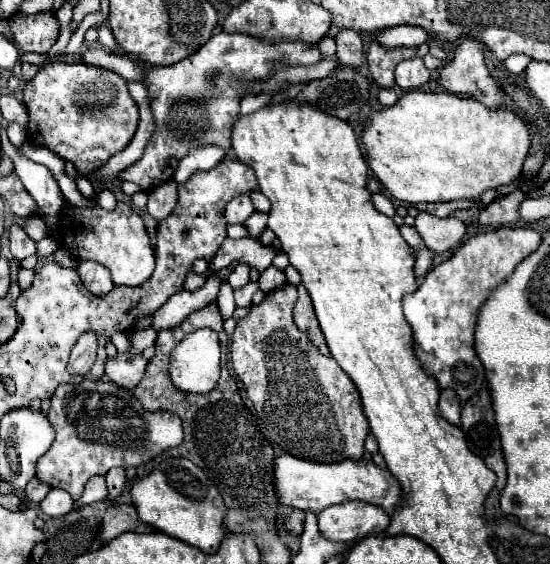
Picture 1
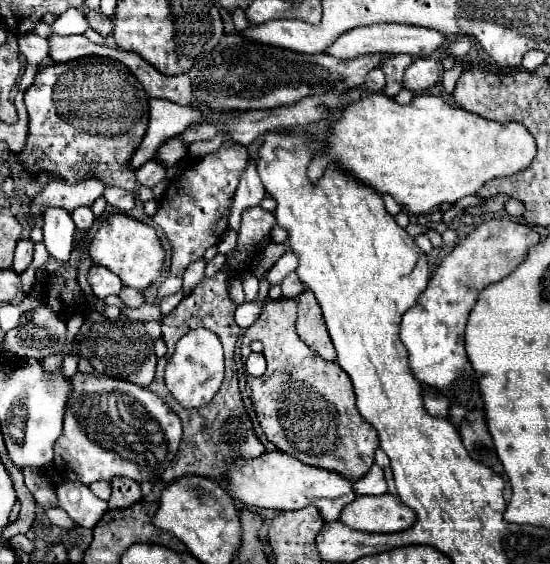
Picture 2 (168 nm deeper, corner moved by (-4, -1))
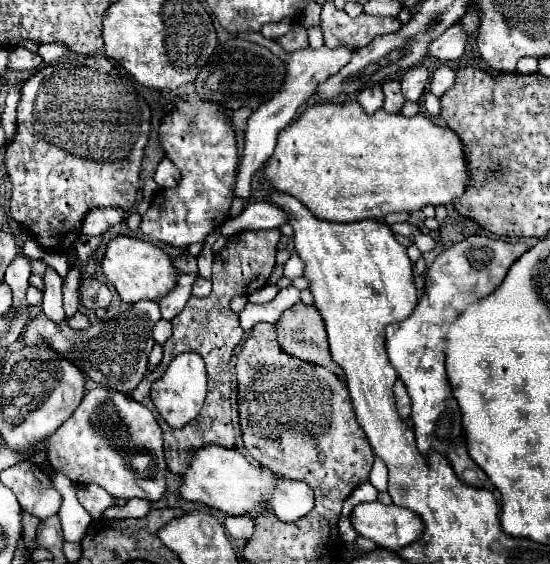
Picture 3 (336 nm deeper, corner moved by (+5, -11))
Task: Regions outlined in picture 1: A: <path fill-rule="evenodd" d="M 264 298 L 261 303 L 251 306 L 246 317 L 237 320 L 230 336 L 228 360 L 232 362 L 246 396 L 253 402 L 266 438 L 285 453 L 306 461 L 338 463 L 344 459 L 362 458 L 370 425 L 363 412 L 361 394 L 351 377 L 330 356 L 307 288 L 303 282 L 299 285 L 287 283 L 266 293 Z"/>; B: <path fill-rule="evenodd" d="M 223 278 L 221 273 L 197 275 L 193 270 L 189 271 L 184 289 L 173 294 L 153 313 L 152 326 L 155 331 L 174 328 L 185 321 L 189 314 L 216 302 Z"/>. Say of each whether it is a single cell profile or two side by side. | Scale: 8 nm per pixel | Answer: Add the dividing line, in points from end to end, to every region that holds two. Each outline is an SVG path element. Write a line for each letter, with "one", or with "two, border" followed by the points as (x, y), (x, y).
A: two, border (296, 285), (297, 297), (291, 309), (294, 324), (323, 354), (329, 356)
B: two, border (208, 275), (205, 282), (199, 288), (193, 291), (184, 289)

